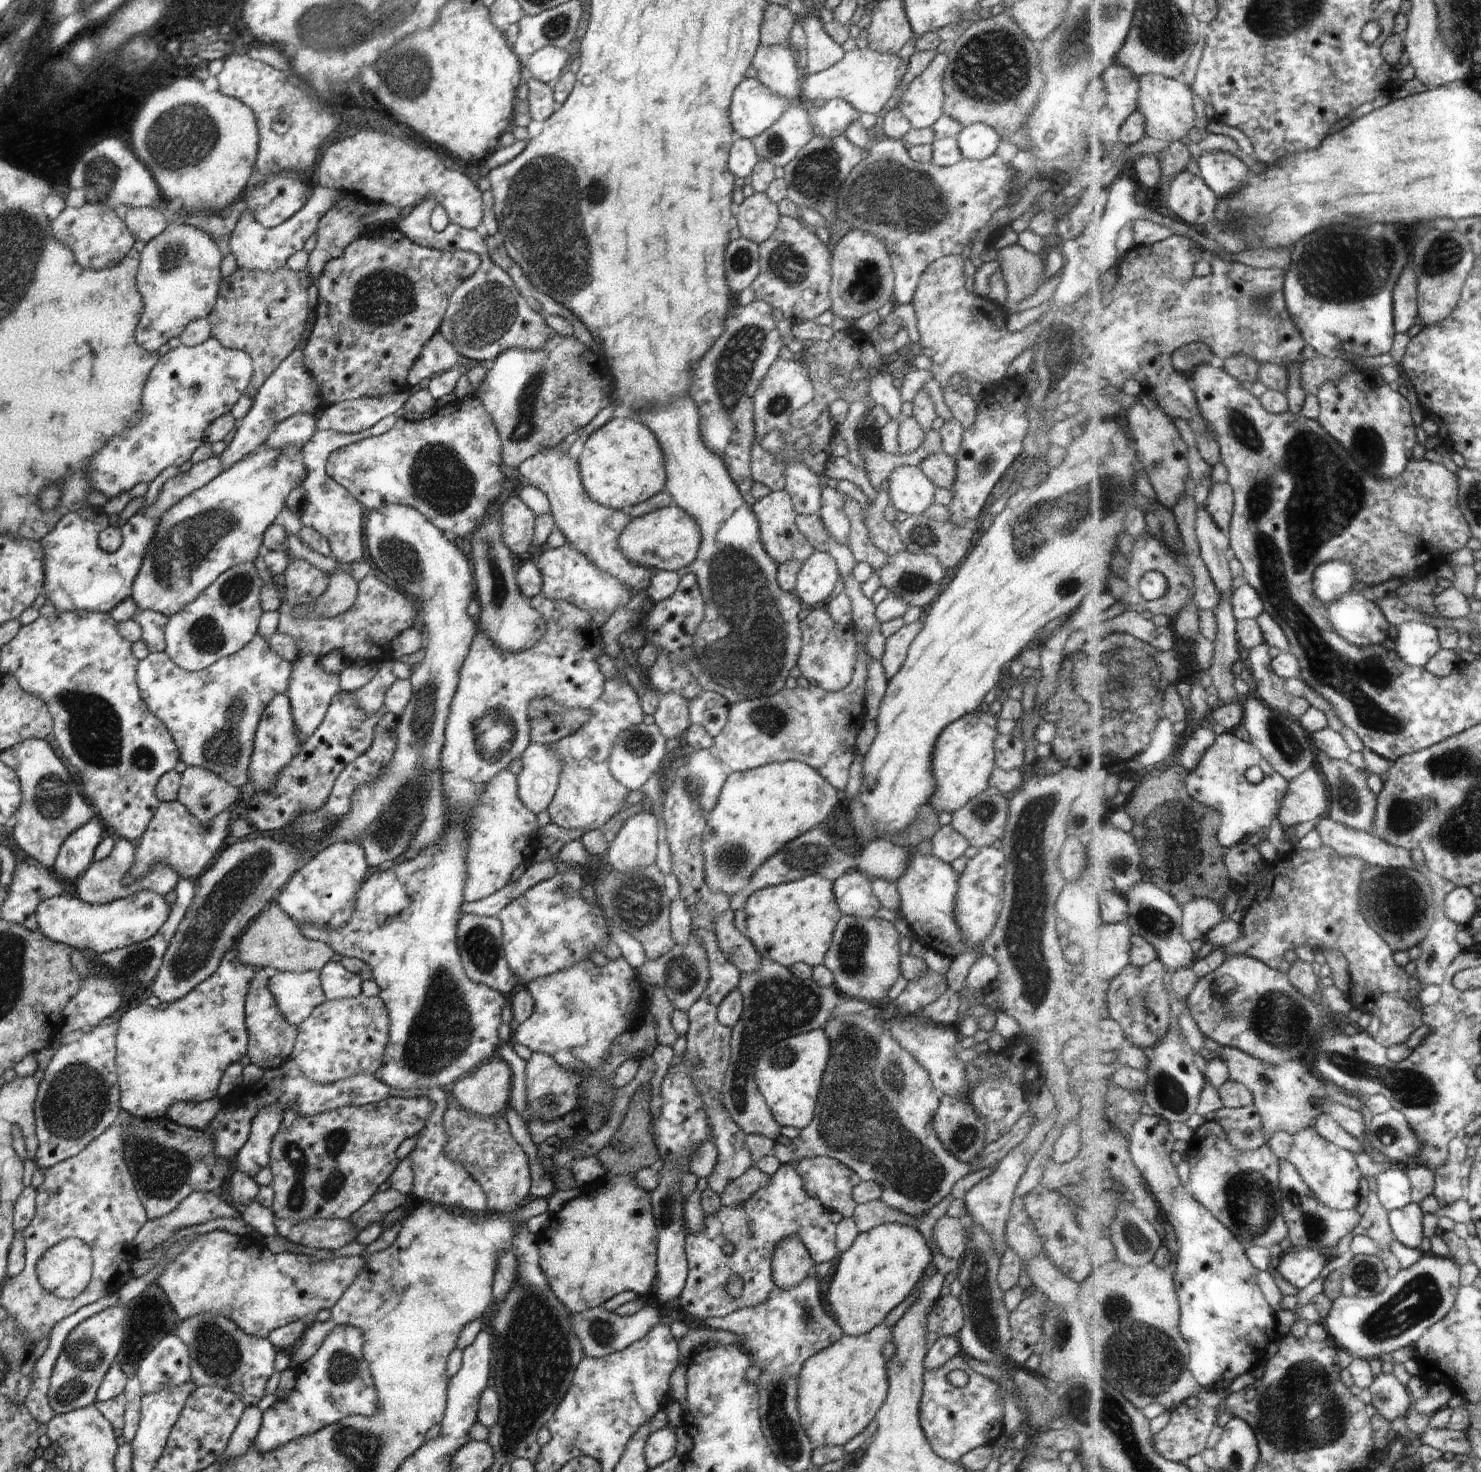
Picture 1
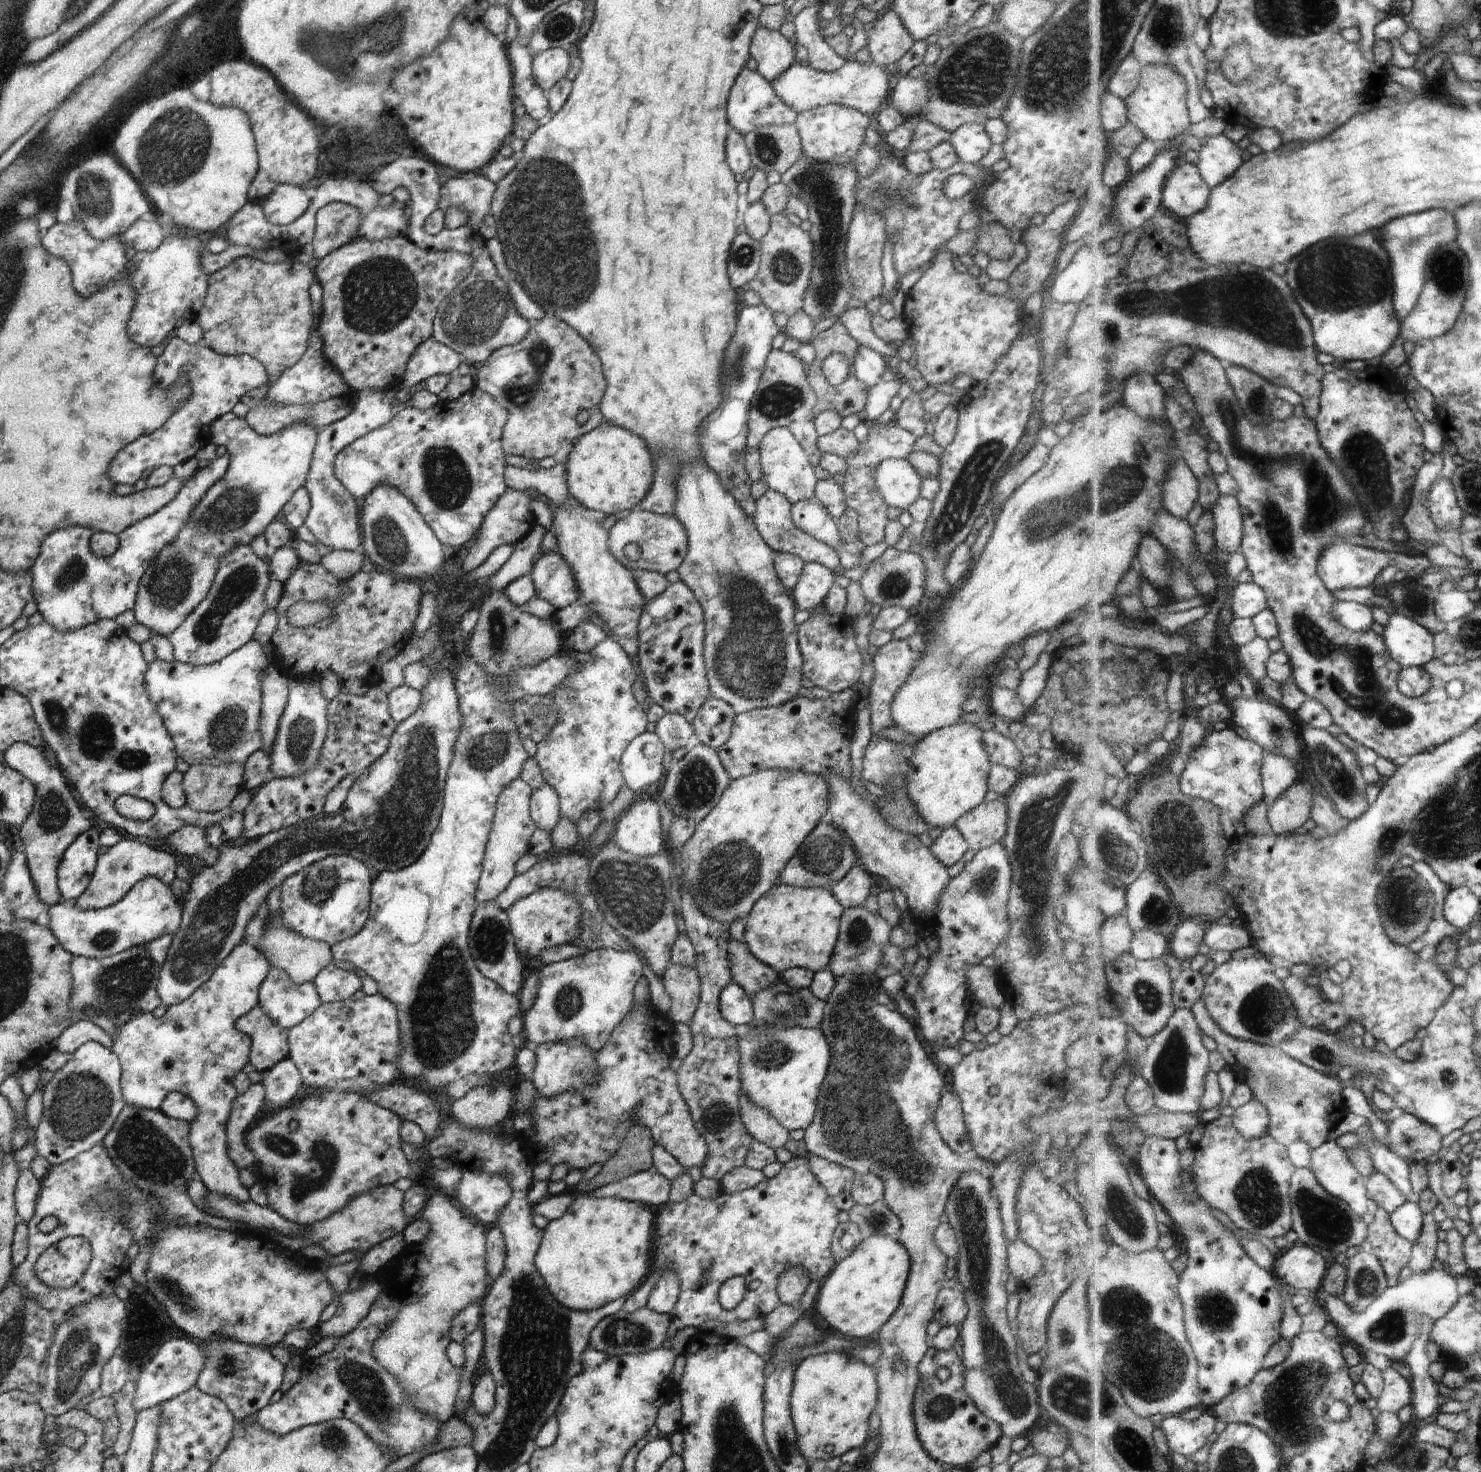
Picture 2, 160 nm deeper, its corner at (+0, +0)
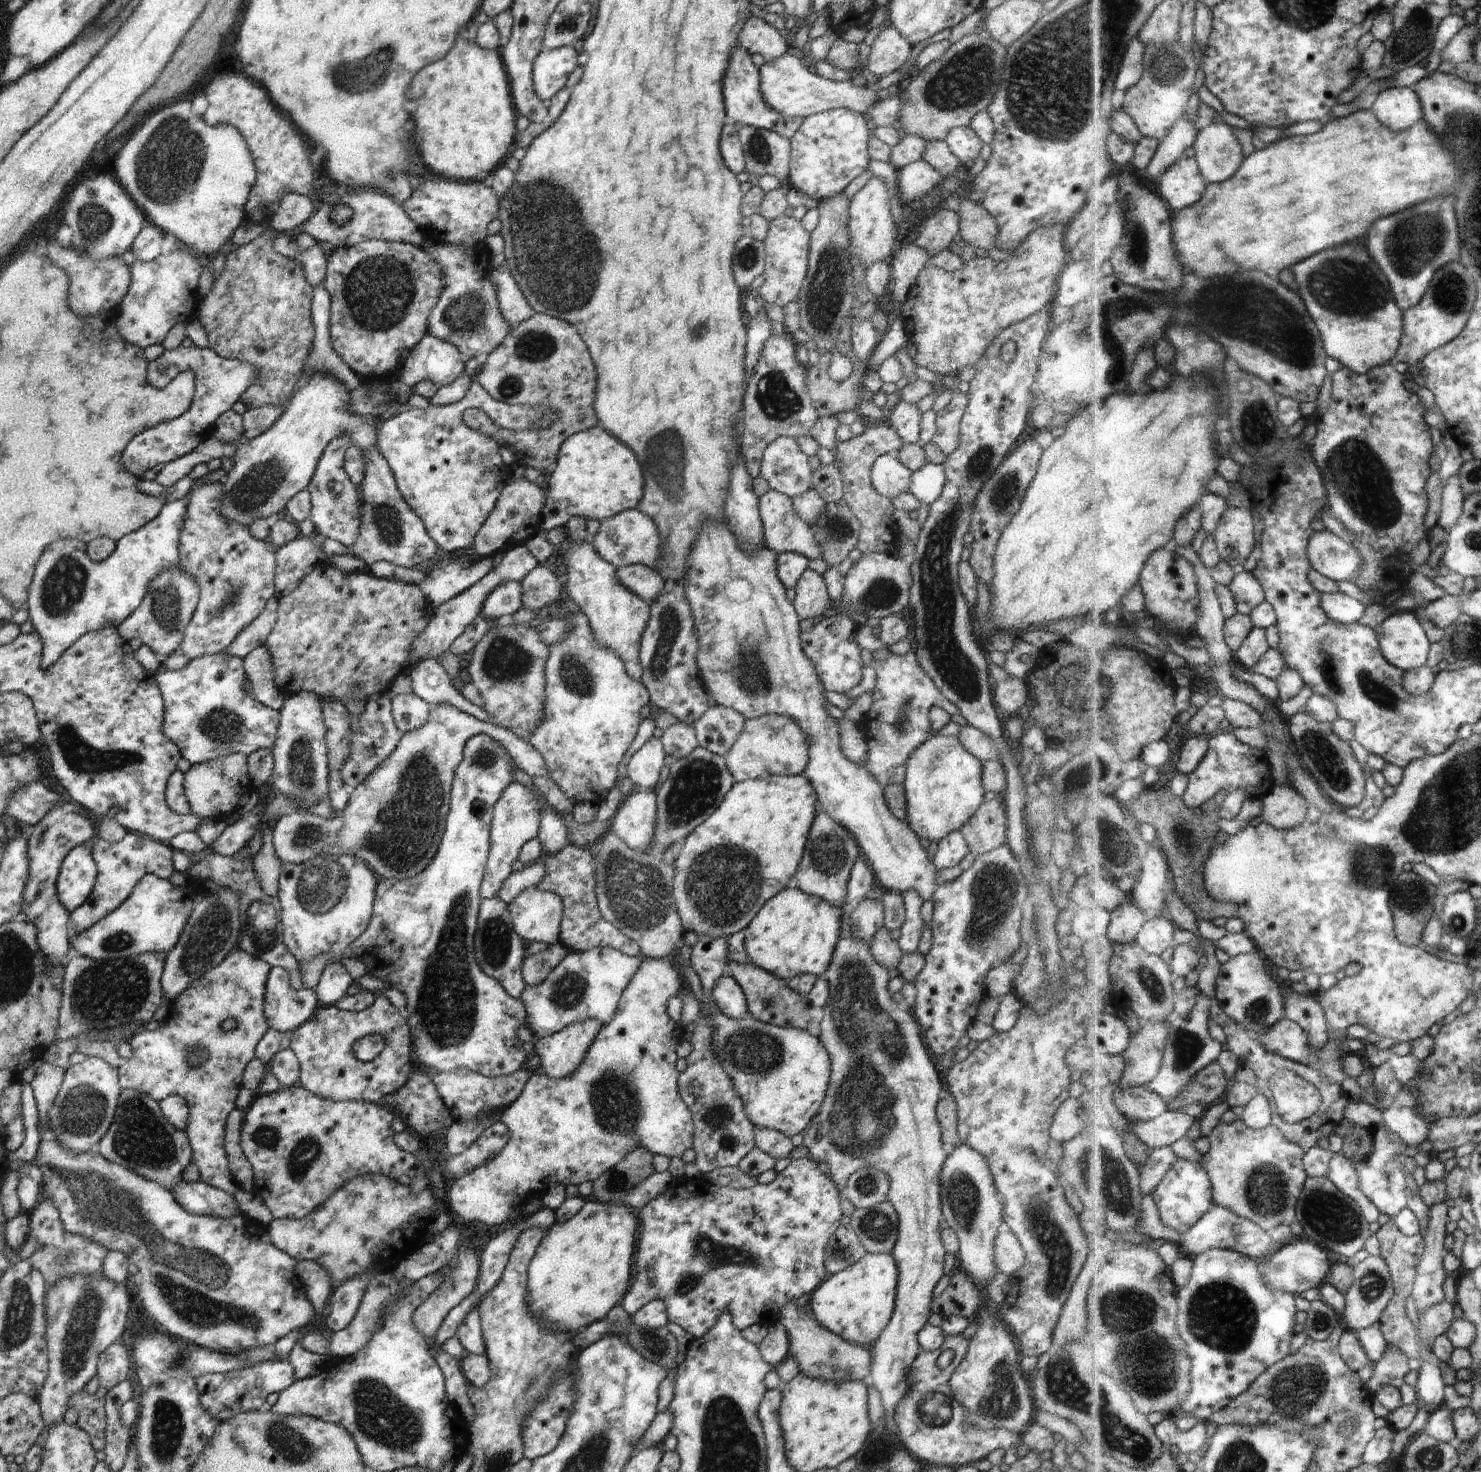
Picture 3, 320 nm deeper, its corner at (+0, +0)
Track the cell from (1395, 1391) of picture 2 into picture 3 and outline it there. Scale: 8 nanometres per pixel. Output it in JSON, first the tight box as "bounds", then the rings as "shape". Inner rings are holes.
{"bounds":[1370,1347,1410,1392],"shape":[[[1390,1347],[1390,1350],[1384,1354],[1384,1358],[1376,1364],[1374,1378],[1370,1382],[1374,1392],[1380,1392],[1386,1386],[1398,1386],[1402,1388],[1406,1384],[1406,1376],[1410,1372],[1410,1358],[1402,1354],[1400,1350]]]}

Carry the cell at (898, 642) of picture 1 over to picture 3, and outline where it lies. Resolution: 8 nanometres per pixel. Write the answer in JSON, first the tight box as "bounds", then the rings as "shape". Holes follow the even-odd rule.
{"bounds":[863,649,941,788],"shape":[[[913,649],[903,656],[893,654],[885,660],[874,659],[870,666],[876,671],[877,681],[871,694],[871,708],[863,721],[865,740],[869,746],[865,767],[884,788],[889,784],[903,783],[905,764],[911,752],[938,734],[931,727],[929,713],[941,692],[922,670]]]}

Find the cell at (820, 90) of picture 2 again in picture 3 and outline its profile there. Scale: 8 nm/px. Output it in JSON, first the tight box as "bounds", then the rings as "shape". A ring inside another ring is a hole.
{"bounds":[759,52,883,119],"shape":[[[786,52],[774,60],[765,62],[759,67],[760,94],[762,100],[772,110],[783,117],[800,117],[805,119],[816,113],[832,109],[850,109],[866,113],[883,93],[866,90],[866,86],[858,87],[852,84],[852,78],[844,82],[836,82],[818,73],[810,72],[796,56]]]}

